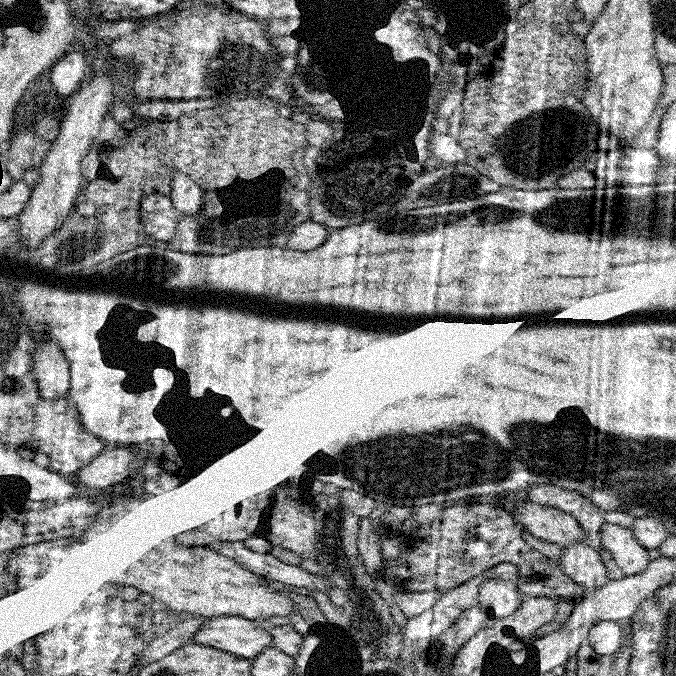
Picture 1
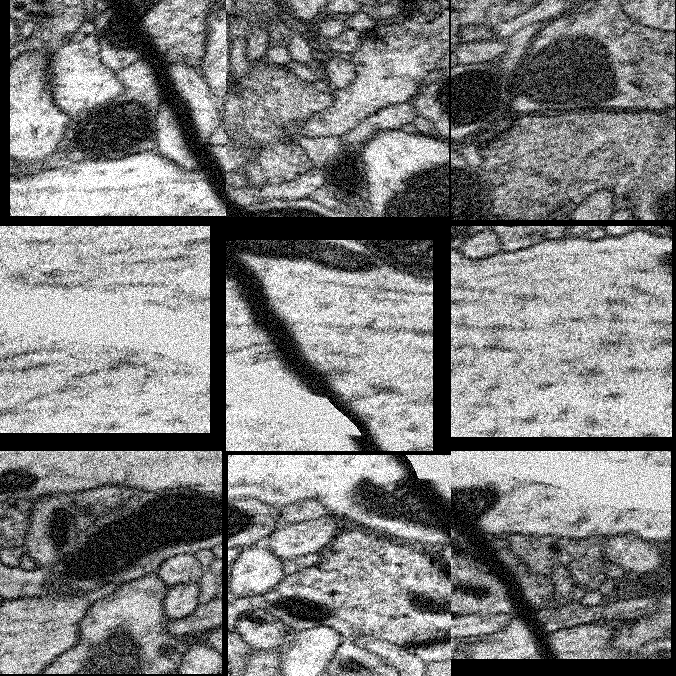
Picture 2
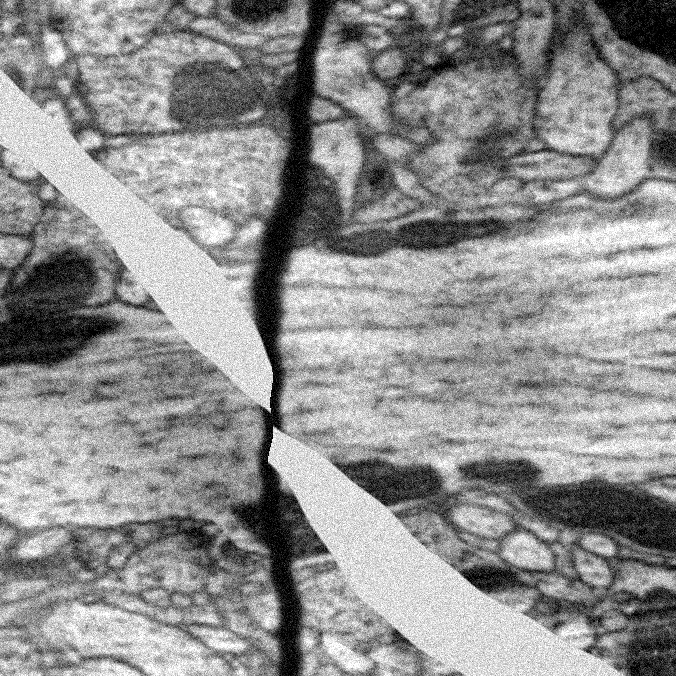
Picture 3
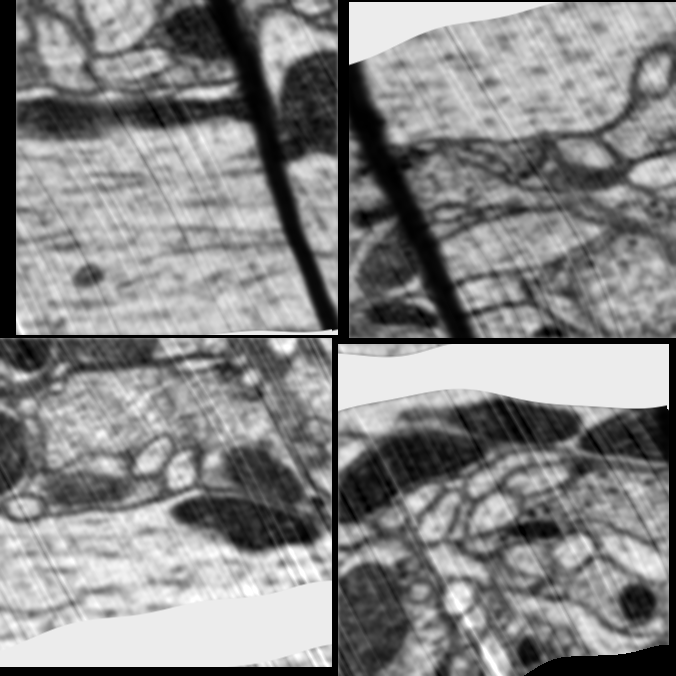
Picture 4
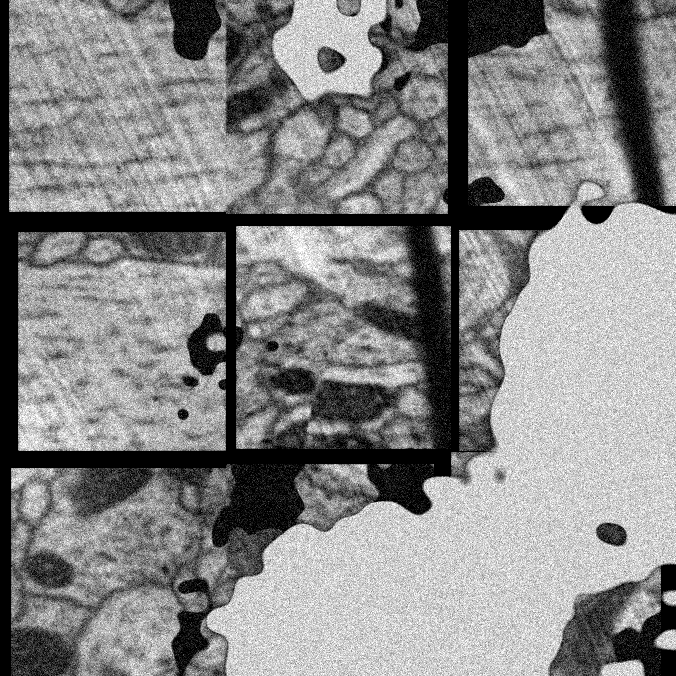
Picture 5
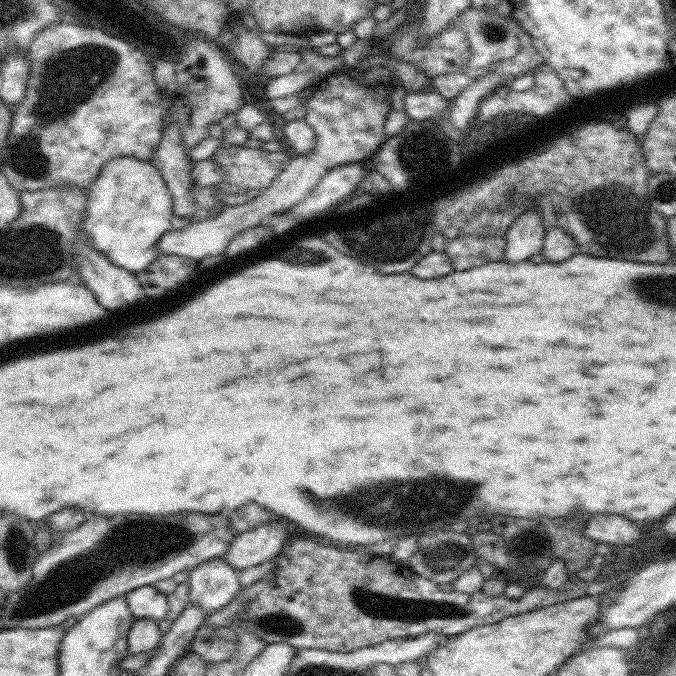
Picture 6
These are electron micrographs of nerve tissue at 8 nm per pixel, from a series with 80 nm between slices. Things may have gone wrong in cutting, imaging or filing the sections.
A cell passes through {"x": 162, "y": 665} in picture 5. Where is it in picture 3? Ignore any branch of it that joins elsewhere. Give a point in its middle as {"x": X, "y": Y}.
{"x": 576, "y": 101}

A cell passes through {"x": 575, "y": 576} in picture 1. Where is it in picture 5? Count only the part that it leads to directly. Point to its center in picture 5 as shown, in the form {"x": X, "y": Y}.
{"x": 423, "y": 98}

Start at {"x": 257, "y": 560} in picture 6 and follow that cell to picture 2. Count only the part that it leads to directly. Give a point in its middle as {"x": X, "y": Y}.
{"x": 290, "y": 541}

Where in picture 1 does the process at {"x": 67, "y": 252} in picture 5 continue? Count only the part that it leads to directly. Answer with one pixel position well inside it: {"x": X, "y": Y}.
{"x": 187, "y": 198}

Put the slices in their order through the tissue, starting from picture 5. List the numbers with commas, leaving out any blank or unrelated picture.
5, 6, 2, 3, 4, 1

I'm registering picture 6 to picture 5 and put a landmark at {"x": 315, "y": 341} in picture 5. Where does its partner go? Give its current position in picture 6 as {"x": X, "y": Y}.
{"x": 305, "y": 580}

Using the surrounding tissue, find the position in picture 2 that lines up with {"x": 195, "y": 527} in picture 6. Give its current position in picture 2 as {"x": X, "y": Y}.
{"x": 250, "y": 509}

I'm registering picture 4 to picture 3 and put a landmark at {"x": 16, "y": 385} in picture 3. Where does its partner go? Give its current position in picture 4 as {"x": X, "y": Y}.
{"x": 286, "y": 564}

